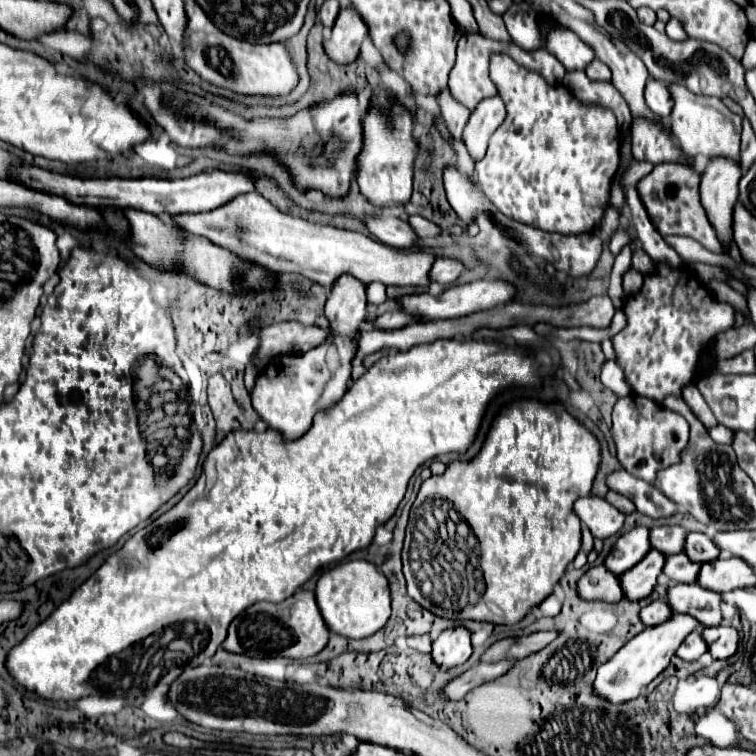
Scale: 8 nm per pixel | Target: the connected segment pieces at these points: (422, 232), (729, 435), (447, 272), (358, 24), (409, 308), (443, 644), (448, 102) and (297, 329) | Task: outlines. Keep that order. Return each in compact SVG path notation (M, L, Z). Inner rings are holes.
M421 215L419 217L411 217L409 223L415 227L415 233L419 237L437 237L437 235L441 235L441 227L435 225L433 221L421 217Z
M717 425L713 429L709 429L709 435L713 437L713 441L717 441L719 445L731 445L733 443L733 437L735 437L735 431L725 427L725 425Z
M437 257L435 263L431 265L429 279L437 281L437 283L451 283L461 275L461 271L463 271L463 265L459 261Z
M349 7L339 11L335 25L331 29L331 37L323 41L323 47L331 61L339 65L347 65L357 59L359 45L365 37L367 37L367 29L363 19Z
M473 281L473 283L465 283L465 285L457 285L447 289L441 295L431 295L431 293L421 293L421 295L403 295L399 299L395 299L401 309L417 319L451 319L451 317L463 317L469 315L473 311L481 311L481 309L491 309L497 307L501 303L511 301L511 297L515 295L515 289L503 281Z
M459 625L445 629L435 641L431 657L441 667L455 667L471 657L471 633Z
M447 89L439 95L439 105L441 105L441 119L443 119L445 127L449 129L449 133L455 139L461 139L463 127L471 115L471 111L467 107L463 107L461 103L457 103Z
M281 321L273 323L265 329L261 329L261 343L257 349L257 355L261 361L267 359L267 355L297 355L313 349L315 345L321 345L331 335L331 329L317 327L313 323L301 323L301 321Z

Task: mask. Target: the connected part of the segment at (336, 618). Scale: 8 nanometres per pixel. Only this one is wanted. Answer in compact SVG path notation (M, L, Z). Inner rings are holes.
M341 561L323 571L317 581L315 597L327 627L343 637L361 639L379 631L391 615L389 581L371 561Z

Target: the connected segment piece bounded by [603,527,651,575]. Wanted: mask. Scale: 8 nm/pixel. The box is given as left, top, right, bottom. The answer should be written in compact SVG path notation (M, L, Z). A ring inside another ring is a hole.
M635 527L629 533L623 533L611 547L609 555L605 557L603 565L619 575L625 569L631 569L633 565L637 565L637 561L641 561L641 557L645 557L645 553L651 549L649 545L649 529L647 527Z

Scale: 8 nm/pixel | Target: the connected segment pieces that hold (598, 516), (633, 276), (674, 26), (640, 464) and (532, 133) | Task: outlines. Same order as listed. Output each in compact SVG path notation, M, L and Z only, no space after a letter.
M587 495L575 501L575 513L579 515L581 523L591 529L593 537L605 539L621 531L625 515L619 513L617 507L607 503L603 497Z
M629 269L623 275L623 291L625 291L625 295L637 293L639 287L641 287L641 283L643 283L643 275L639 271L635 271L635 269Z
M673 17L667 21L665 31L667 31L667 35L669 35L671 39L685 39L685 31L681 29L681 23L679 23L677 19L673 19Z
M639 395L617 399L611 431L617 445L617 457L625 471L649 483L655 481L657 469L663 469L665 465L673 465L673 461L677 461L681 449L685 449L689 441L689 423L685 421L685 417Z
M507 55L491 57L491 79L507 105L507 117L493 133L487 153L475 165L485 197L509 219L545 231L575 235L593 231L607 209L607 195L619 167L619 129L613 113L583 105L563 85L549 85L541 75L519 67Z

